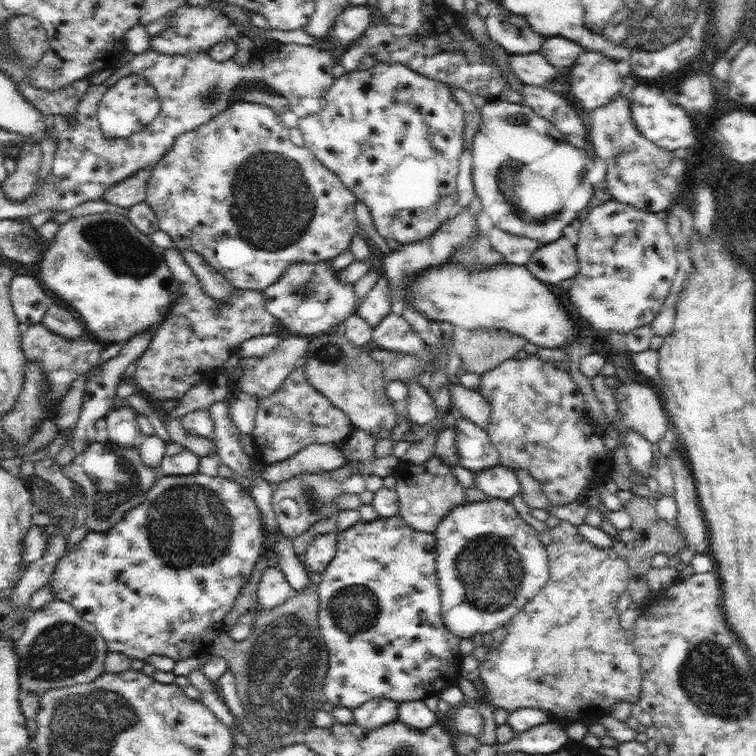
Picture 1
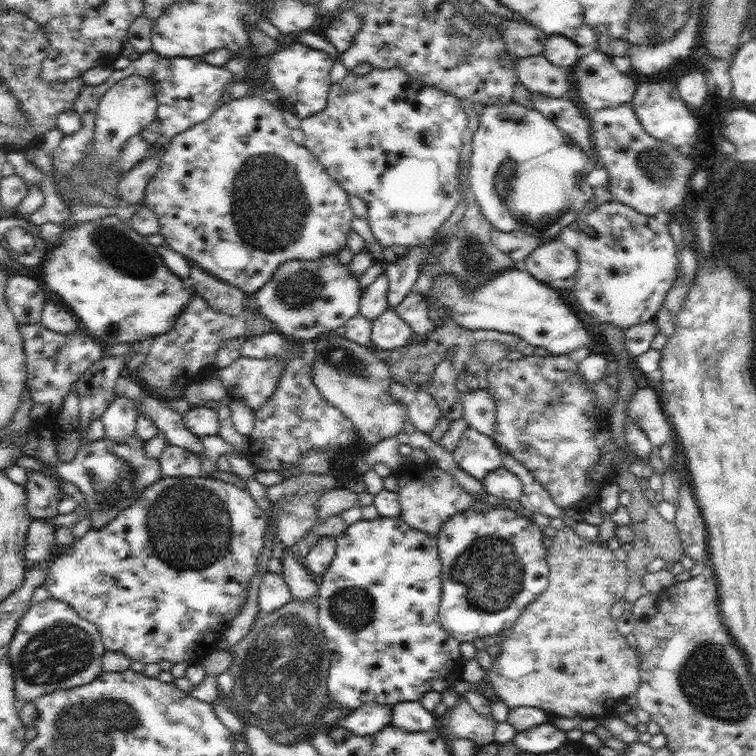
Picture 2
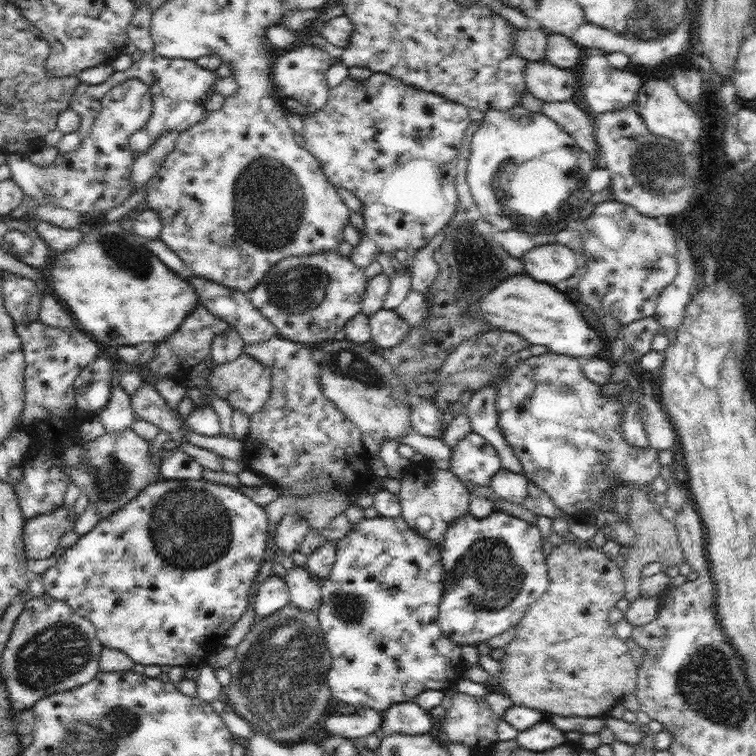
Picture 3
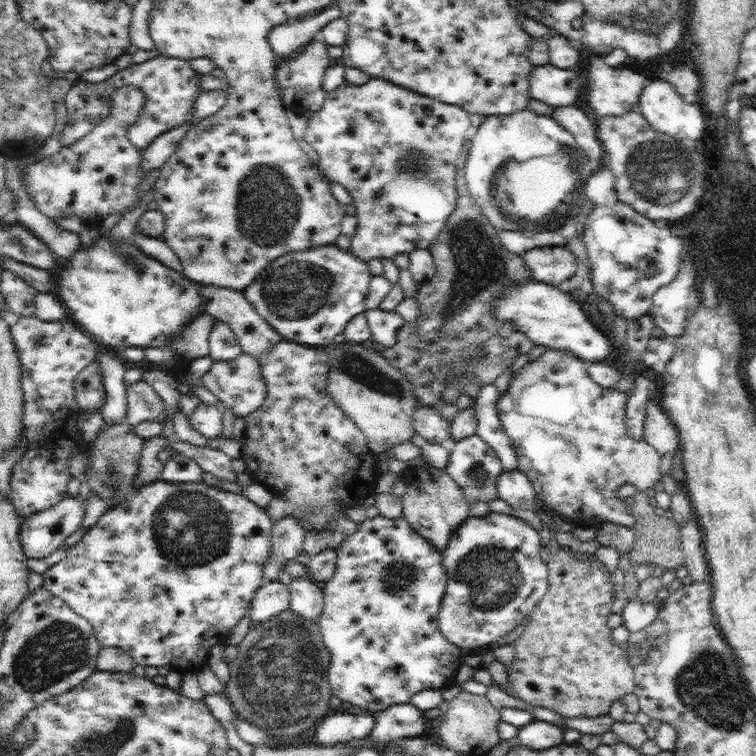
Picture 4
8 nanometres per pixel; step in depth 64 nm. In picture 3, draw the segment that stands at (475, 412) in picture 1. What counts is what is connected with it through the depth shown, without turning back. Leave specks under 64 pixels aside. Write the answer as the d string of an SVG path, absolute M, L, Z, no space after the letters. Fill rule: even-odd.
M485 386L485 388L473 392L473 396L471 396L469 404L463 408L463 412L469 416L469 426L471 426L473 434L483 436L483 440L487 440L497 450L497 454L501 458L501 466L513 474L525 476L521 462L517 460L511 446L507 444L503 432L499 430L499 424L497 424L499 414L497 414L495 400L497 400L497 388ZM529 480L529 486L527 486L527 496L525 496L525 500L521 502L527 510L531 510L533 514L537 514L537 516L547 516L547 518L563 518L567 524L569 524L569 534L575 538L575 540L579 540L579 542L591 542L593 540L593 536L595 536L595 532L597 532L597 526L593 526L593 524L583 524L583 522L573 522L565 512L561 512L555 504L553 504L553 500L549 500L549 496L541 490L541 488L537 488L531 480Z

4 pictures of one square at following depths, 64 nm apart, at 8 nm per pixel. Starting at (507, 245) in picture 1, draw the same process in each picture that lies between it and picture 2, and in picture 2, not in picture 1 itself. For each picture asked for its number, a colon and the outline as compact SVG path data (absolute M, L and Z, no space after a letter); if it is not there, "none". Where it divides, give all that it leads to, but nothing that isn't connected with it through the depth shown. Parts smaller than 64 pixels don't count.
2: M491 230L491 240L493 244L505 252L513 262L519 262L519 260L525 260L533 248L537 244L541 244L535 236L529 236L525 232L499 232L499 230Z

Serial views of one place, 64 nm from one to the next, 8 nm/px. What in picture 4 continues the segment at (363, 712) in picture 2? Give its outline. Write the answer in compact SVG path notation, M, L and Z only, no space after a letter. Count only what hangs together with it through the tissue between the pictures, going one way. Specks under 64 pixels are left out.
M337 708L331 710L315 728L313 744L331 748L337 744L347 744L353 738L367 738L375 726L375 716L371 714L347 714Z

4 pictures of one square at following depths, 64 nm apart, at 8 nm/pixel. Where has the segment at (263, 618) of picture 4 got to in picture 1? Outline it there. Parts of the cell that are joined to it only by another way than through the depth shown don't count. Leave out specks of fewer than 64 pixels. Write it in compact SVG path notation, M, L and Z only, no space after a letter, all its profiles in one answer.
M269 568L261 574L257 584L257 610L271 610L275 606L285 604L293 596L293 588L285 580L279 568Z

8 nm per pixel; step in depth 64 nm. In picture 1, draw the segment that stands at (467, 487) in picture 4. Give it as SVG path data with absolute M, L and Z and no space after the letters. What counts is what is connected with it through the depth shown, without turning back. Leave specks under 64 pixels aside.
M457 418L455 422L457 442L455 452L459 458L459 466L473 472L483 472L487 468L499 466L499 450L489 440L487 432L481 428L475 428L467 418Z

